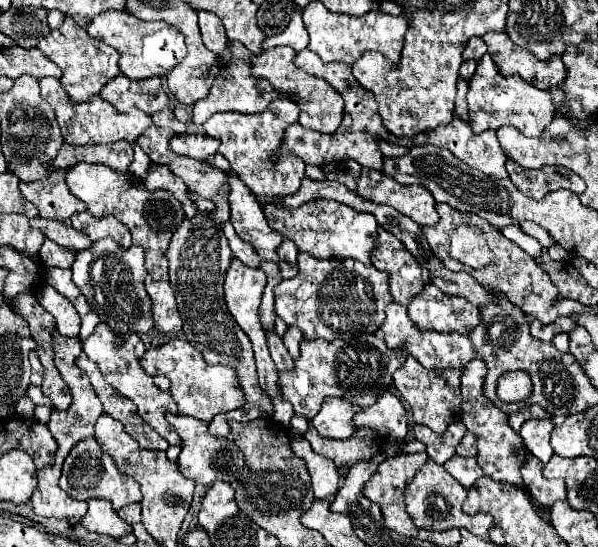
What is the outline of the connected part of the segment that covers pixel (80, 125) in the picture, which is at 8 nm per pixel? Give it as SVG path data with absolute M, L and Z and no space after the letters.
M43 78L39 80L41 84L41 96L45 102L51 104L51 108L57 114L57 122L61 128L61 134L65 138L67 144L73 146L85 146L85 144L113 144L117 140L127 140L127 142L135 142L135 138L151 126L151 116L145 114L143 110L129 110L125 114L117 112L107 100L103 100L99 94L93 96L87 102L71 102L69 94L63 90L63 86L59 84L57 78Z

